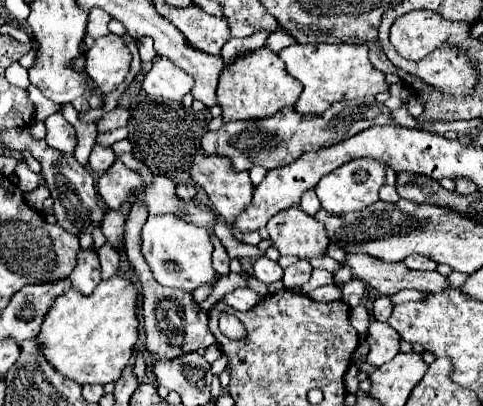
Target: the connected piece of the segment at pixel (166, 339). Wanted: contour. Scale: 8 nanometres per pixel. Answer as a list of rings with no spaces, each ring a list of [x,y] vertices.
[[[136,202],[132,208],[125,226],[125,252],[135,268],[139,282],[141,282],[141,294],[143,294],[143,320],[145,320],[145,334],[147,334],[147,352],[155,360],[171,360],[179,358],[179,354],[197,352],[199,348],[207,348],[215,344],[213,334],[209,332],[207,314],[199,312],[199,306],[193,302],[189,292],[177,290],[177,288],[165,288],[161,286],[153,276],[145,262],[141,251],[141,229],[147,220],[147,206]]]

